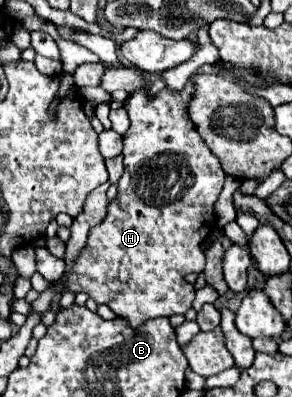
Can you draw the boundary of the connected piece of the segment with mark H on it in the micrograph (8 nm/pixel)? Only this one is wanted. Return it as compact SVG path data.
M189 77L181 91L165 87L153 99L147 91L131 93L125 103L131 127L123 135L125 173L119 179L119 195L109 203L107 219L91 229L87 247L77 257L73 273L63 287L73 293L85 291L97 305L109 305L111 311L115 311L117 317L127 319L133 329L147 319L185 315L195 297L195 289L185 281L185 275L199 273L205 267L205 253L199 245L215 227L215 201L223 189L225 173L219 159L195 131L189 117L191 97L193 77Z

